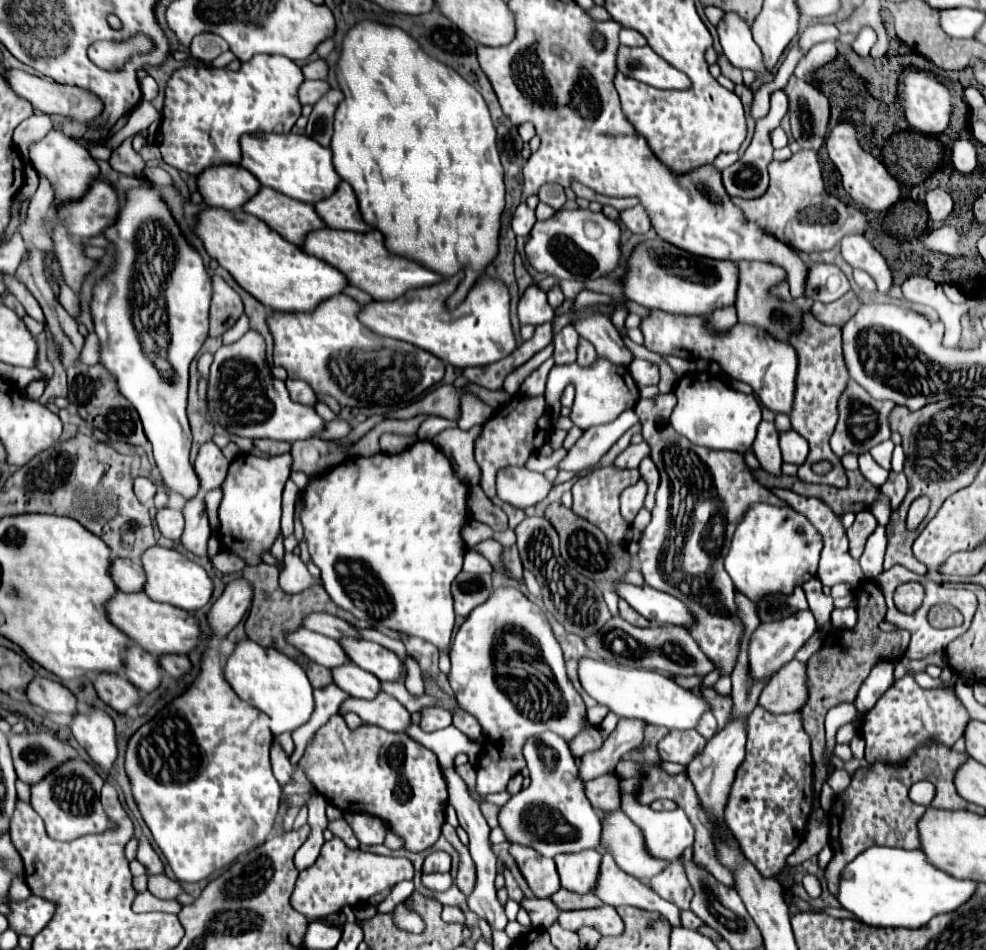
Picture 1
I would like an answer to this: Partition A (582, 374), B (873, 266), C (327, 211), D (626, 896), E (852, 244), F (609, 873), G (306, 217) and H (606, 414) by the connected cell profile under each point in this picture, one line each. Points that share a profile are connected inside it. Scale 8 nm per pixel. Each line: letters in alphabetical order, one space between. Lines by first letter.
A H
B E
C
D F
G

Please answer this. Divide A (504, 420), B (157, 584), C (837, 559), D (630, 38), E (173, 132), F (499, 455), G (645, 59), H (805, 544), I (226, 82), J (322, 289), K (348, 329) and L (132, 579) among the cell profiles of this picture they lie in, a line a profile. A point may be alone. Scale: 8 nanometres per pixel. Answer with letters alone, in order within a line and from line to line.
A F
B
C
D
E I
G
H
J
K
L

